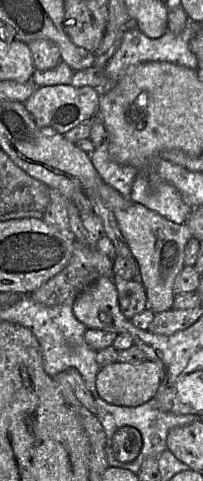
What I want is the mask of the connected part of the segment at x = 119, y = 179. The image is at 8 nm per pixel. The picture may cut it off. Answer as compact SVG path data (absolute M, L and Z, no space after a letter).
M107 140L95 149L89 157L101 179L124 197L130 198L133 181L138 169L132 165L120 164L114 161L108 152Z

